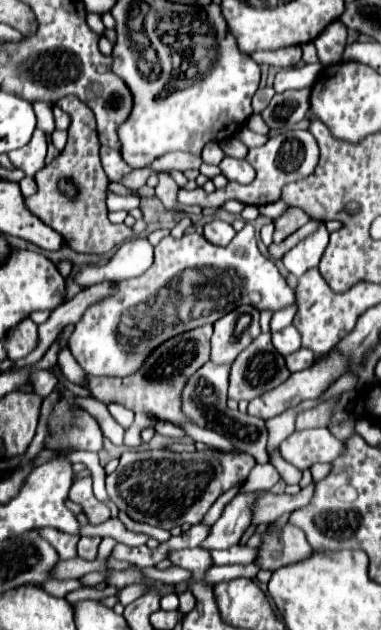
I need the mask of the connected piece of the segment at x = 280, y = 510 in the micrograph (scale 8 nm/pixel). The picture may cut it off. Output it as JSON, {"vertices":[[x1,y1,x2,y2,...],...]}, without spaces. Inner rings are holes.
{"vertices":[[312,482,310,486,302,488,298,494,290,496,290,494,272,494,272,492,266,492,254,506,254,520,252,524,270,524,274,522,276,518,284,516,284,514,290,514,298,508,304,508,310,500,312,500,312,494,314,494,314,484]]}

